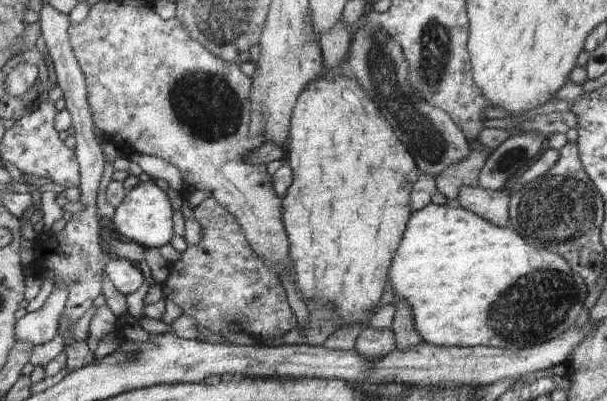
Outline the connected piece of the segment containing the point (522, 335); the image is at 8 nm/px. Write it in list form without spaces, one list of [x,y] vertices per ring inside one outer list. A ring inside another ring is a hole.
[[[430,203],[423,209],[415,211],[415,215],[411,215],[410,223],[407,223],[407,235],[403,237],[403,247],[399,247],[399,255],[395,255],[395,267],[391,267],[391,287],[393,287],[393,293],[397,299],[405,299],[411,305],[413,324],[422,341],[451,347],[489,346],[523,349],[551,341],[554,337],[575,326],[577,318],[583,311],[585,298],[590,289],[586,286],[585,279],[577,275],[570,267],[569,262],[557,253],[527,244],[527,241],[523,241],[523,237],[519,236],[518,232],[511,230],[509,226],[497,227],[471,211]],[[523,271],[529,281],[521,281],[521,287],[519,287],[517,279],[521,279],[519,275],[523,275]]]

